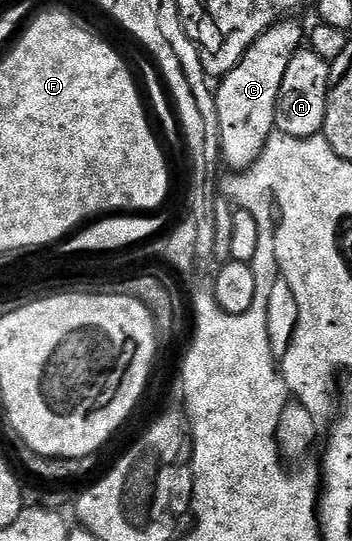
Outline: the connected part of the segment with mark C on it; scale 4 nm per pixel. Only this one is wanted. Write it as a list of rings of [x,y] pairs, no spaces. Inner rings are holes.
[[[284,18],[272,26],[265,34],[245,50],[241,62],[229,70],[218,81],[214,89],[217,106],[217,122],[221,130],[221,160],[232,173],[246,171],[258,160],[265,148],[266,140],[275,132],[275,107],[277,94],[281,94],[281,81],[285,79],[285,69],[289,58],[305,40],[305,28],[295,18]]]

